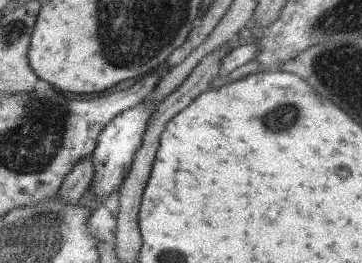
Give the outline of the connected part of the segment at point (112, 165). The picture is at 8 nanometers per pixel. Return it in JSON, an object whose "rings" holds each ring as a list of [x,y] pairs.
{"rings":[[[152,94],[145,97],[139,105],[122,111],[116,115],[101,130],[96,141],[95,149],[92,151],[92,162],[94,174],[92,175],[90,190],[92,195],[102,200],[114,191],[120,191],[125,176],[131,170],[131,164],[136,151],[142,142],[143,132],[146,130],[148,119],[154,112],[154,107],[159,103],[152,103]]]}

